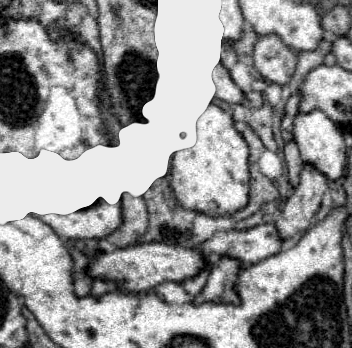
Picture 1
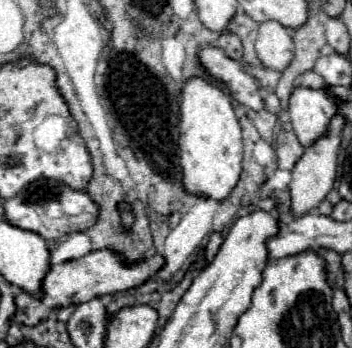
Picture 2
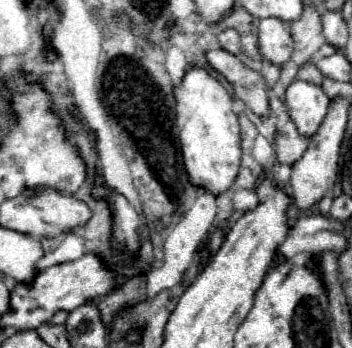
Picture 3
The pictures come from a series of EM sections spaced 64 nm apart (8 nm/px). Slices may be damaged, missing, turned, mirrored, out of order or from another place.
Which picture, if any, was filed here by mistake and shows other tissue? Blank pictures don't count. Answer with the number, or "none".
none

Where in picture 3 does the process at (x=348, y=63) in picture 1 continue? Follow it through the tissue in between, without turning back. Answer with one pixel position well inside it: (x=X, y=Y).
(x=335, y=30)

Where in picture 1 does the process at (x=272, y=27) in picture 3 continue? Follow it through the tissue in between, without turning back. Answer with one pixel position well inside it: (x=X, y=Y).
(x=277, y=64)

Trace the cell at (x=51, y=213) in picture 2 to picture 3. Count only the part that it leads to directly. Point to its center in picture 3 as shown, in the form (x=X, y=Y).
(x=46, y=213)

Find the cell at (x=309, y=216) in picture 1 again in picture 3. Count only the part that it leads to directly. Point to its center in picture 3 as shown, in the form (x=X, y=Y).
(x=312, y=177)

